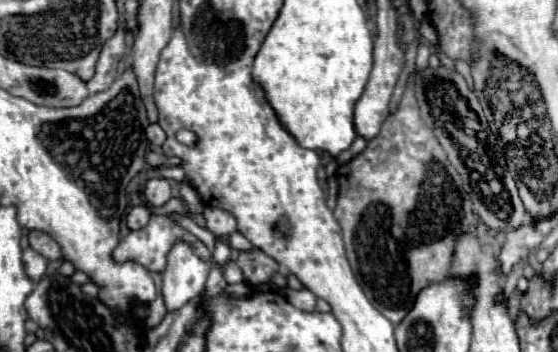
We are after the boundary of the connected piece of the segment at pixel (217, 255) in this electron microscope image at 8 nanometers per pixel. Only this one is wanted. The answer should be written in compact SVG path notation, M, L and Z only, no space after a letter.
M216 241L216 251L214 251L212 259L216 263L220 263L220 265L224 265L226 261L230 261L230 245L222 243L222 241Z

